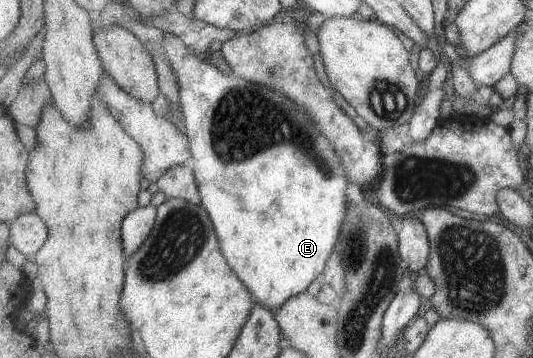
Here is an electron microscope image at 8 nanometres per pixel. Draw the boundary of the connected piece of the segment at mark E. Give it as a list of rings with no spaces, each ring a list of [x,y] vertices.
[[[170,31],[164,32],[160,47],[170,59],[171,66],[179,79],[181,110],[183,111],[184,121],[181,127],[189,137],[190,149],[193,155],[191,164],[194,167],[203,206],[208,210],[221,242],[222,253],[230,261],[230,265],[233,266],[233,270],[241,278],[241,281],[245,282],[246,287],[253,293],[255,302],[261,302],[271,310],[281,308],[290,297],[306,291],[314,279],[322,278],[326,261],[328,261],[330,253],[339,244],[348,213],[347,209],[349,208],[349,202],[346,199],[346,187],[351,182],[348,179],[342,160],[339,158],[333,143],[321,132],[321,129],[284,93],[278,93],[278,91],[274,91],[268,86],[245,80],[243,77],[235,76],[234,73],[225,75],[216,65],[206,63],[202,55],[190,50],[181,37]]]

